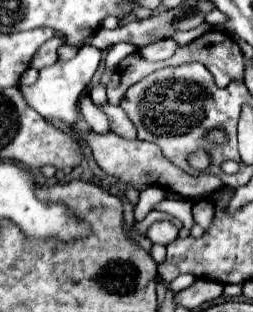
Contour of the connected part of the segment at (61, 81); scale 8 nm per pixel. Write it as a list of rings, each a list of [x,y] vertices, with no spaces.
[[[83,46],[73,60],[55,62],[53,66],[41,70],[39,72],[39,80],[33,86],[21,90],[25,100],[27,100],[27,104],[33,110],[37,110],[49,122],[59,120],[65,126],[75,128],[77,126],[77,98],[90,85],[95,70],[99,66],[99,60],[101,60],[101,52],[97,48],[85,48]]]

